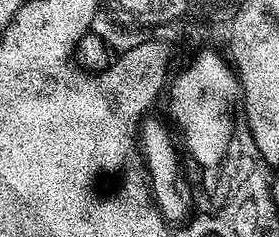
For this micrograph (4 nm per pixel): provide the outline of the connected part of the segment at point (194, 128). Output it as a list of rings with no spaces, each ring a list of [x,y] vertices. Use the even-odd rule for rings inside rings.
[[[204,50],[198,53],[192,60],[192,62],[173,80],[171,81],[168,96],[170,92],[170,110],[172,112],[173,118],[176,120],[179,128],[182,130],[184,136],[184,142],[186,148],[189,152],[188,156],[191,160],[202,160],[206,164],[211,164],[213,168],[215,167],[215,162],[222,155],[225,155],[224,150],[226,150],[226,144],[228,144],[228,136],[230,136],[230,112],[232,112],[232,104],[234,104],[234,96],[236,96],[236,83],[238,82],[237,71],[229,64],[229,61],[223,56],[223,58],[216,52],[212,50]]]

